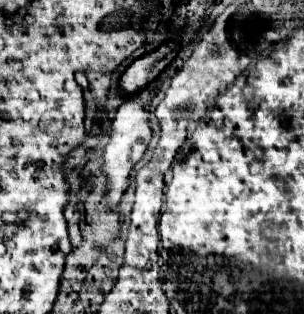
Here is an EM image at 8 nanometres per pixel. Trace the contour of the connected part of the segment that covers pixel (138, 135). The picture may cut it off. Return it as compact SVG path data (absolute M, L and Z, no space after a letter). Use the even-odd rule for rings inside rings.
M134 98L124 100L124 104L116 112L116 120L112 122L110 142L104 148L104 174L108 176L108 184L110 184L110 190L108 190L106 198L108 198L110 206L116 206L120 202L120 196L128 188L130 172L136 166L136 162L140 162L140 158L144 156L150 138L152 138L152 128L150 128L144 104L134 100Z

